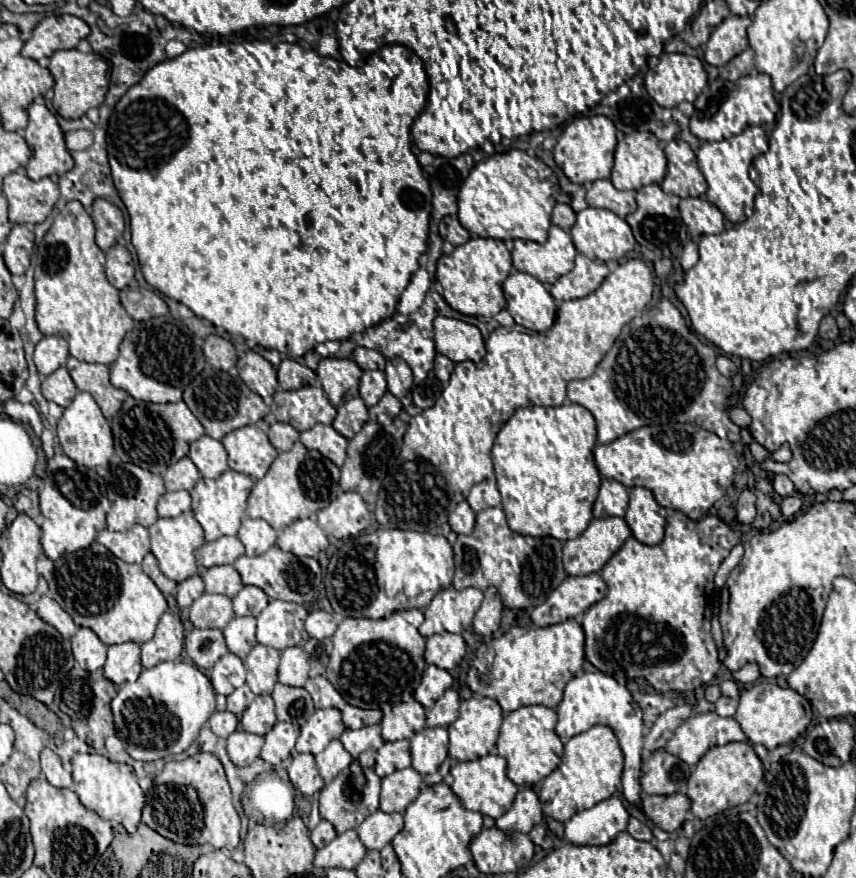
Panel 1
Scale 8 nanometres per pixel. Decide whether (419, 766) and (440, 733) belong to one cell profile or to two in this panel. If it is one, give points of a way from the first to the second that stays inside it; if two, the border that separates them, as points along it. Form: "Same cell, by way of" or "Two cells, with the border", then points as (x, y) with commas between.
Same cell, by way of (420, 766)

